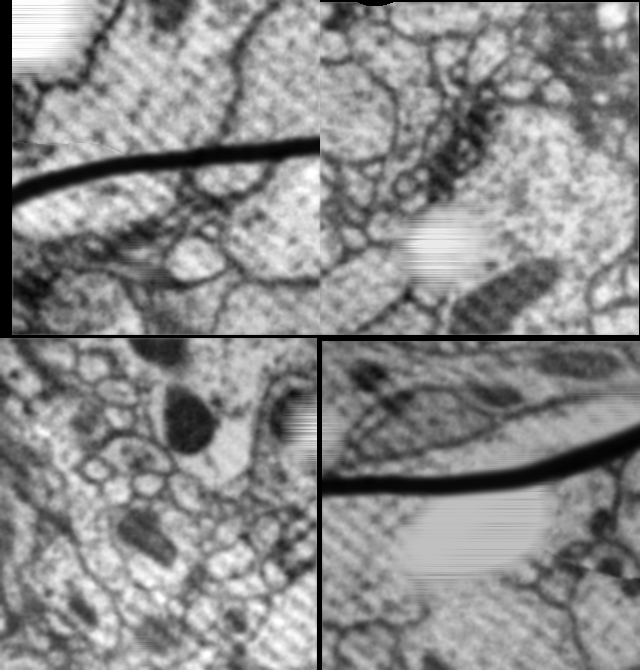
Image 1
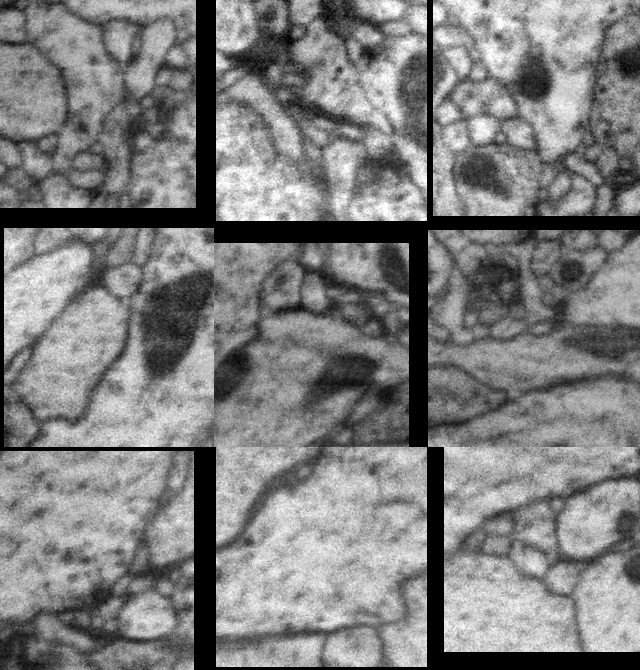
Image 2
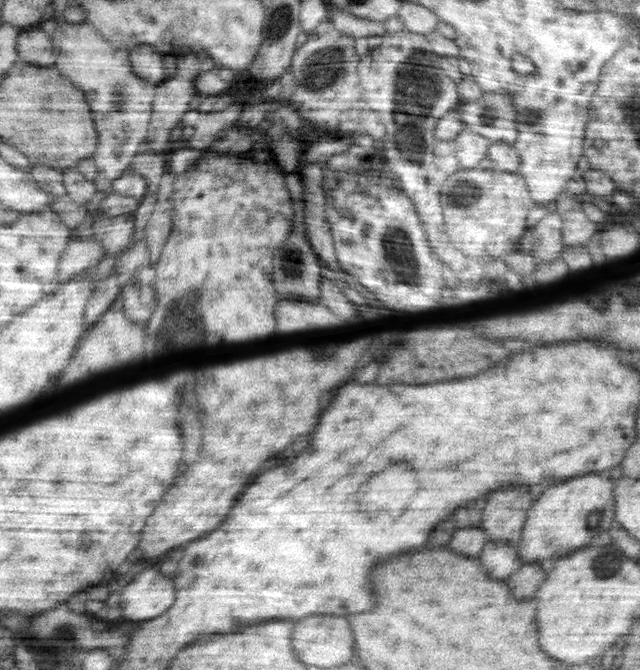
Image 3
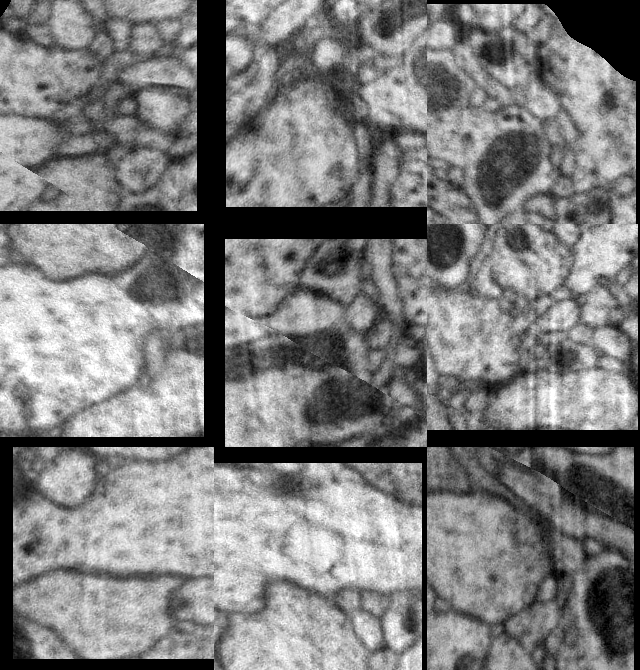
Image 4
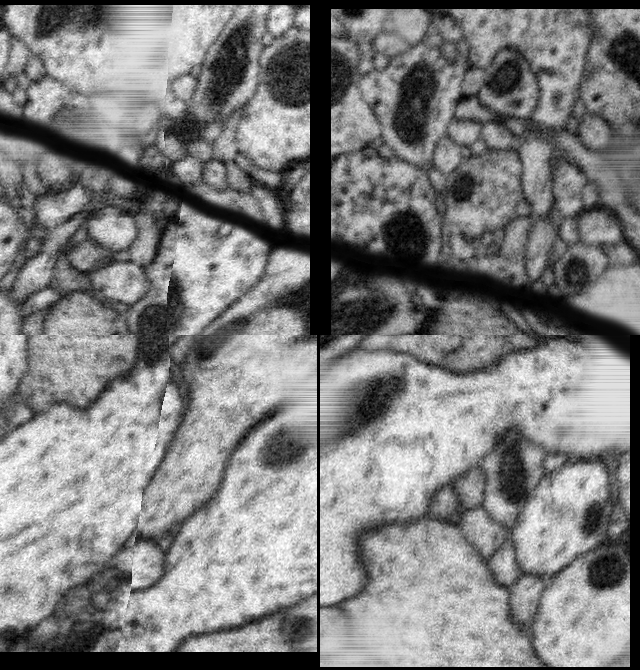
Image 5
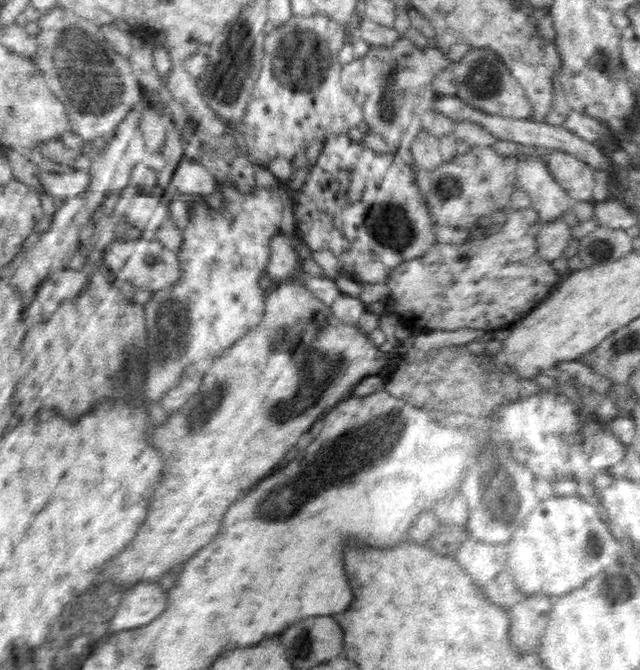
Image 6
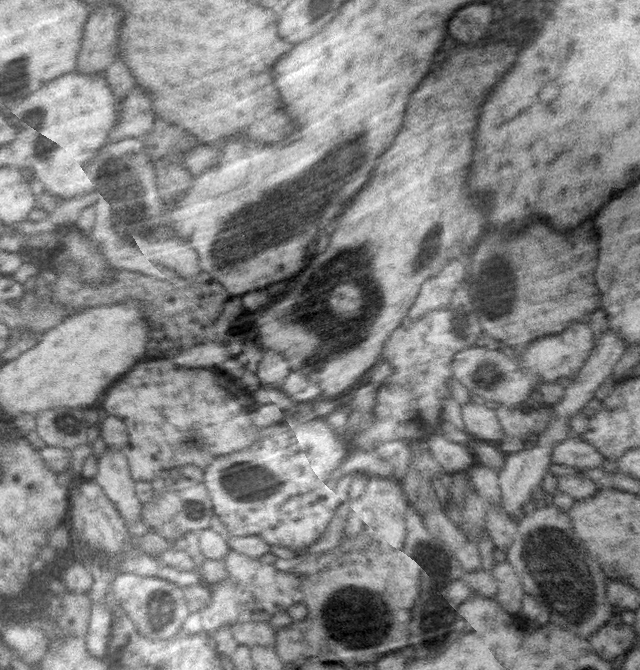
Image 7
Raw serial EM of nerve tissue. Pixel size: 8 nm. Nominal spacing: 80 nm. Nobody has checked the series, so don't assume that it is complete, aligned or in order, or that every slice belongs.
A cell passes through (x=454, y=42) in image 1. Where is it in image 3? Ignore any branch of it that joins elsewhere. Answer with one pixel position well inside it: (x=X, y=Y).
(x=148, y=62)

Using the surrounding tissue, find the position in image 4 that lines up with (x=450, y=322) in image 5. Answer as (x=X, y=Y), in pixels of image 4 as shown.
(x=414, y=438)

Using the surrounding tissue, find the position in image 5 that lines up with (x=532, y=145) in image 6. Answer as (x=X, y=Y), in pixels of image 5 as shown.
(x=538, y=143)

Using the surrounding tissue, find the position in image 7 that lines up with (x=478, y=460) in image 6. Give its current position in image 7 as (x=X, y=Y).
(x=137, y=212)

